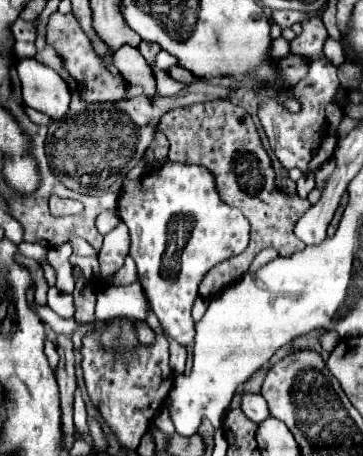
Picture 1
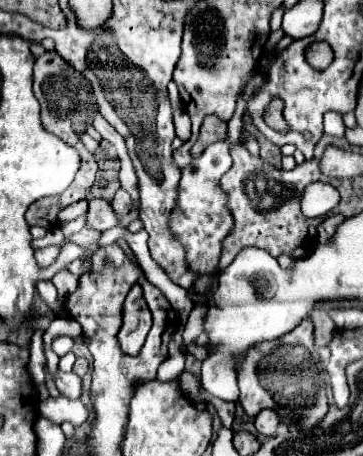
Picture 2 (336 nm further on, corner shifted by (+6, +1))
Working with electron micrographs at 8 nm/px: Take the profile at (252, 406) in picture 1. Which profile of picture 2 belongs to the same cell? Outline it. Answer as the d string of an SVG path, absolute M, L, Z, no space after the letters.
M263 409L263 411L255 417L255 429L257 429L261 435L267 435L267 437L273 437L273 435L275 435L275 429L277 429L279 423L281 423L281 417L279 417L279 413L275 413L273 409Z

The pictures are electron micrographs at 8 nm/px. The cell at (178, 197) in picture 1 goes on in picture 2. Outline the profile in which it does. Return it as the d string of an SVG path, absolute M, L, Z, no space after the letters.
M239 93L237 101L237 111L233 119L229 121L229 137L225 141L213 143L205 149L205 153L197 159L193 159L187 167L181 169L181 181L177 187L177 205L169 213L169 231L177 237L177 241L185 249L185 261L191 271L197 275L213 275L217 273L217 261L221 255L223 241L229 233L235 229L235 219L229 211L229 193L221 187L219 179L221 175L231 167L231 155L229 155L229 145L239 141L239 131L241 131L241 115L245 109L243 93Z

